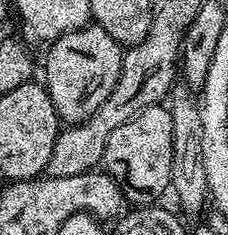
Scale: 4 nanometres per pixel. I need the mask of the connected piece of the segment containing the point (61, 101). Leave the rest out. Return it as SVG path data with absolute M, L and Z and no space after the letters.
M89 22L84 28L62 34L47 48L42 83L50 94L50 102L54 102L54 110L65 125L81 124L110 98L122 71L122 46L98 23Z

